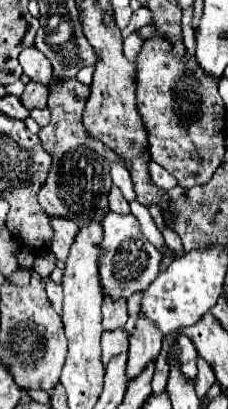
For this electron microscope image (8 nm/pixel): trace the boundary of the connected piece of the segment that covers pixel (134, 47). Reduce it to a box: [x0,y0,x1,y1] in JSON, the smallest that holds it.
[124,32,146,62]

